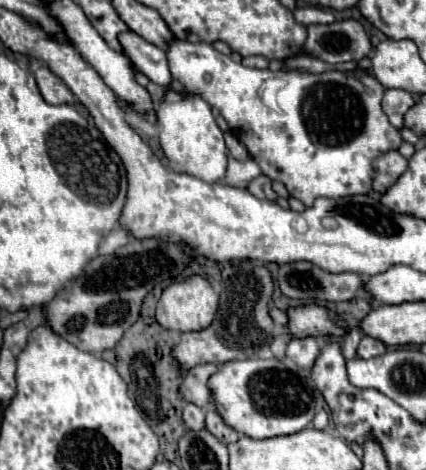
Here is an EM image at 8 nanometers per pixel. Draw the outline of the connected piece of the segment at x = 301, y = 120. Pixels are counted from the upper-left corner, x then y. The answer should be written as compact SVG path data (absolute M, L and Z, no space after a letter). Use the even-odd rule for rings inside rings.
M173 38L169 42L167 60L175 80L179 80L187 90L199 90L199 94L203 94L203 98L207 98L207 102L221 112L221 116L227 120L237 140L241 140L247 146L249 156L259 164L261 172L271 180L285 184L289 194L301 200L307 208L311 208L313 202L321 196L343 198L351 194L369 194L371 172L373 172L371 158L387 150L397 150L401 144L399 130L395 130L387 114L381 110L385 88L367 70L355 70L355 72L327 70L323 74L313 74L313 72L301 72L301 70L271 72L271 70L251 68L247 72L245 70L239 72L241 76L237 82L237 62L217 52L211 44L187 42L179 38ZM273 76L281 76L287 82L287 110L283 106L279 110L273 110L265 106L259 96L261 84Z

